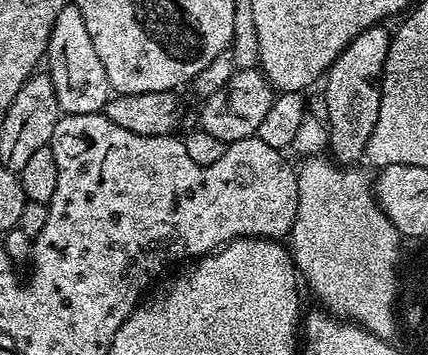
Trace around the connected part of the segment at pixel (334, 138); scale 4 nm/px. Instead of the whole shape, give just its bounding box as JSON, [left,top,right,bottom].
[325,25,391,164]

